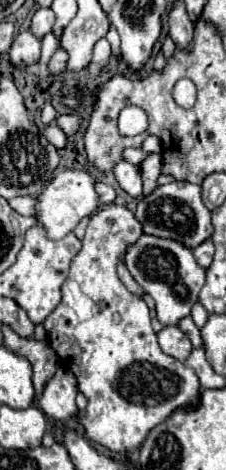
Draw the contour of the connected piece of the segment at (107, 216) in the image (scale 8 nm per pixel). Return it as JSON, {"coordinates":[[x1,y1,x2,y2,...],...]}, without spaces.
{"coordinates":[[103,204,99,212,95,212,95,216,89,216,83,246,73,258,71,272,63,282,61,304,43,322,51,348,57,352,61,362,75,374,79,392,85,394,85,398,89,400,85,414,79,414,87,436,113,452,139,448,153,426,163,422,175,408,197,404,201,392,197,374,159,348,157,336,151,328,147,304,143,302,143,298,131,294,115,272,115,264,123,258,129,244,135,244,141,234,143,228,139,220,125,206]]}

